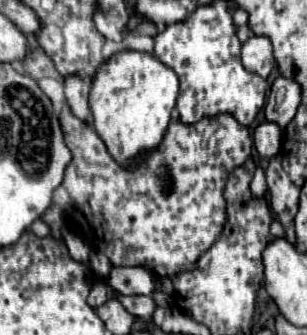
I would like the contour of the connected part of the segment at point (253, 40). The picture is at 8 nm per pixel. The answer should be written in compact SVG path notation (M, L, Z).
M251 36L241 48L241 60L247 70L267 78L275 66L271 40L267 36Z

